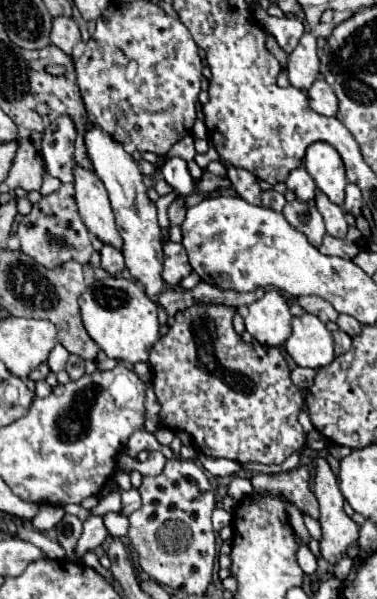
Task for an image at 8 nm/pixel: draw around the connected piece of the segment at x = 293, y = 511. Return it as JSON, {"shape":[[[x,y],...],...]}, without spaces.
{"shape":[[[279,494],[279,498],[285,502],[285,506],[287,506],[287,514],[289,514],[289,520],[291,520],[291,526],[293,526],[293,530],[301,536],[301,540],[305,542],[305,544],[309,544],[309,532],[307,532],[307,528],[305,528],[305,524],[303,524],[303,514],[299,512],[299,508],[293,504],[293,502],[287,502],[287,498],[283,498],[281,494]]]}

